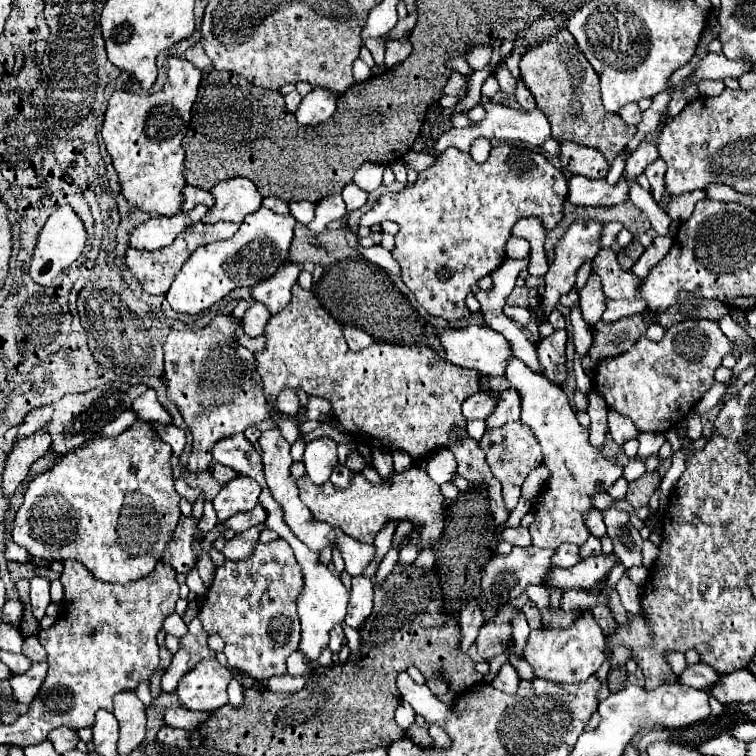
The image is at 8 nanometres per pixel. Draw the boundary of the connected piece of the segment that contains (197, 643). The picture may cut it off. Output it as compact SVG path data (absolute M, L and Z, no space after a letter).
M198 617L192 619L188 625L188 633L180 639L178 653L174 655L166 673L162 675L162 691L164 693L174 691L180 677L184 677L184 673L188 673L188 669L192 669L192 665L196 665L208 657L216 657L216 653L208 649L206 637L208 637L208 633L200 625L200 619Z

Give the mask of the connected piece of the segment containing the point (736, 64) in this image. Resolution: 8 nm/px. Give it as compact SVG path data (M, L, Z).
M708 53L698 67L694 69L692 77L696 83L700 83L702 79L726 79L726 77L740 77L742 73L750 71L752 63L750 61L730 61L724 55L716 55L716 53Z

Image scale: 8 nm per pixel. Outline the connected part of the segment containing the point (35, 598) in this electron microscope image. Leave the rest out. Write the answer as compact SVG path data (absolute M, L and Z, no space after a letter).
M32 577L30 579L30 603L32 603L34 617L40 621L46 613L46 607L52 603L48 577Z

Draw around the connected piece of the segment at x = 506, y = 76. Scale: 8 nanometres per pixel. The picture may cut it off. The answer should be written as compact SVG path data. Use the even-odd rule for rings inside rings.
M500 65L498 67L498 71L496 71L496 79L498 79L498 83L500 83L500 87L502 87L502 93L516 93L516 87L518 87L518 83L516 83L516 79L510 75L510 71L506 69L506 65Z

